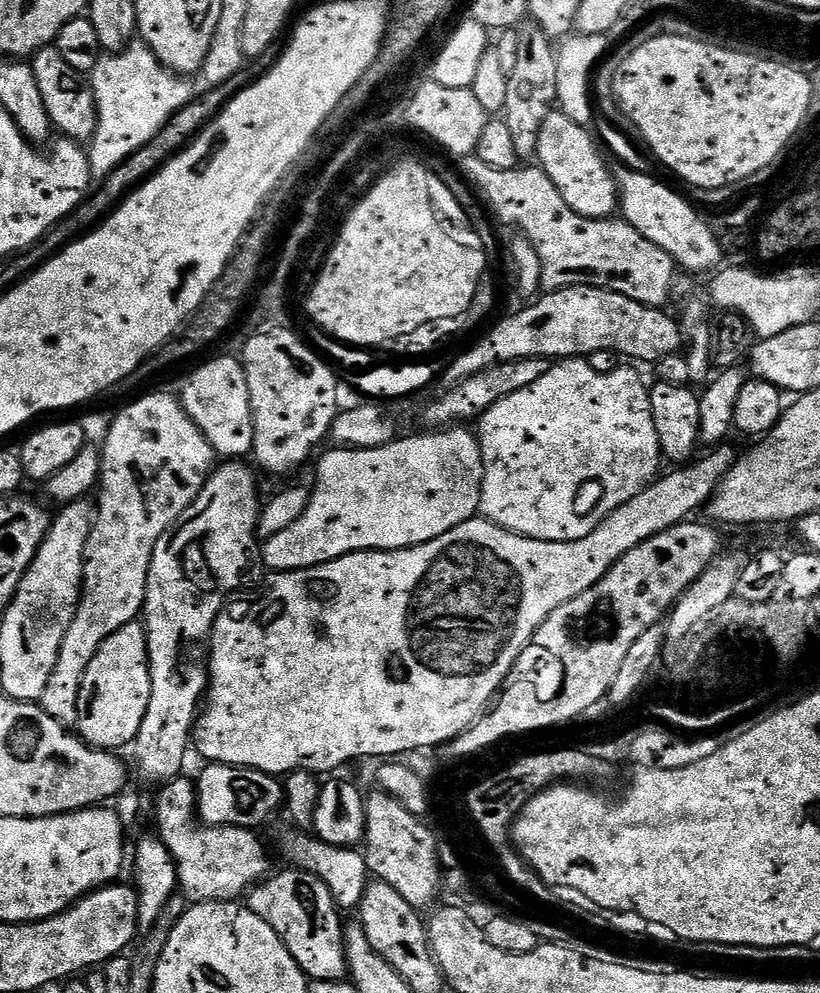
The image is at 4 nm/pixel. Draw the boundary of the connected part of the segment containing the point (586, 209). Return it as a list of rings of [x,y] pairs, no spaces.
[[[559,110],[549,111],[542,122],[534,156],[539,168],[548,175],[550,182],[554,182],[558,194],[562,194],[570,210],[586,218],[606,220],[618,208],[616,177],[611,171],[608,173],[608,168],[604,165],[604,160],[588,132],[590,131],[587,127],[572,122]]]

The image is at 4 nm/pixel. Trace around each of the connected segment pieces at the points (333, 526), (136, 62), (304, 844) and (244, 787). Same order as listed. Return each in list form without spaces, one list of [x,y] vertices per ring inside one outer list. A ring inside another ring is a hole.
[[[448,426],[443,430],[424,430],[428,432],[422,433],[421,436],[401,435],[390,443],[377,448],[333,447],[333,452],[326,453],[316,464],[316,485],[311,485],[308,505],[302,518],[298,518],[298,522],[294,522],[294,526],[290,526],[290,530],[282,530],[282,534],[274,534],[274,538],[263,541],[262,564],[265,564],[272,572],[293,572],[299,568],[313,568],[319,564],[349,556],[351,552],[396,552],[399,548],[413,548],[419,544],[430,542],[434,538],[454,530],[454,526],[473,519],[480,511],[484,467],[482,466],[482,454],[477,433],[475,431],[467,432],[464,428],[467,427]]]
[[[136,40],[128,45],[127,49],[118,53],[103,55],[90,74],[92,93],[96,99],[98,110],[98,126],[92,135],[86,151],[93,181],[103,181],[105,176],[120,165],[126,158],[130,158],[146,142],[150,142],[168,125],[168,120],[178,110],[182,110],[194,99],[192,88],[185,77],[172,72],[160,61],[143,41]]]
[[[290,824],[277,832],[276,844],[281,854],[291,863],[291,867],[312,873],[326,882],[338,908],[347,912],[359,907],[370,883],[368,864],[359,849],[334,846]]]
[[[209,763],[208,768],[200,772],[200,780],[196,785],[196,806],[198,816],[205,825],[217,828],[232,824],[236,828],[259,829],[259,824],[264,824],[268,816],[276,811],[281,811],[285,803],[284,786],[277,777],[257,768],[235,768],[233,764]]]

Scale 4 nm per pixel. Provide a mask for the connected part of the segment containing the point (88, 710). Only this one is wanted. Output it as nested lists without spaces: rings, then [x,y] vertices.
[[[133,622],[122,626],[102,646],[98,646],[98,654],[90,658],[90,666],[86,666],[86,674],[82,678],[82,690],[78,690],[78,718],[75,727],[85,744],[93,748],[105,750],[121,750],[133,743],[142,726],[142,718],[146,718],[146,706],[150,706],[150,670],[148,669],[148,643],[143,623]]]

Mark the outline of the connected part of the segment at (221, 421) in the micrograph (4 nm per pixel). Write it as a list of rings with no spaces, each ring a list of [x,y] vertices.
[[[220,356],[209,364],[204,364],[184,384],[184,389],[178,392],[180,404],[186,410],[186,414],[202,430],[202,434],[210,442],[213,453],[220,458],[244,458],[252,451],[254,442],[254,422],[252,421],[252,407],[250,406],[250,390],[248,379],[244,373],[244,365],[239,359],[232,356]]]

